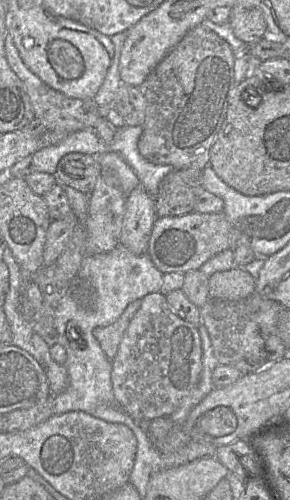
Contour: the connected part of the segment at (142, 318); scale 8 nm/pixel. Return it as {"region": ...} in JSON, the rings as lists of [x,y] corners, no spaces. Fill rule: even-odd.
{"region":[[[150,293],[142,298],[112,360],[111,381],[117,405],[140,424],[146,424],[157,417],[171,417],[182,399],[197,385],[202,367],[202,344],[198,327],[176,315],[164,294]]]}

